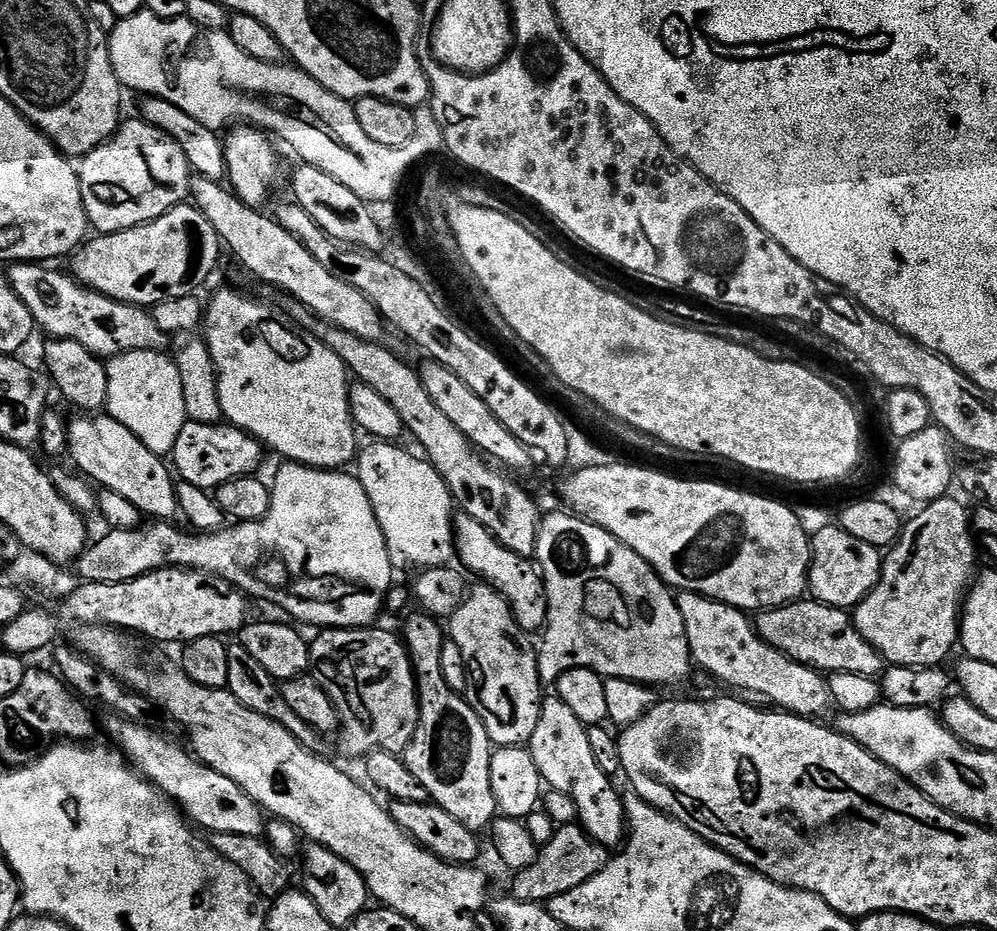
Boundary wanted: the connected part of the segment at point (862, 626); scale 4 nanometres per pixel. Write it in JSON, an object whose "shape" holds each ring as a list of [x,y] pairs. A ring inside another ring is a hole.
{"shape":[[[941,498],[923,505],[921,513],[903,525],[900,539],[887,549],[880,580],[872,593],[854,609],[854,623],[860,636],[877,648],[889,665],[902,668],[935,668],[955,649],[960,635],[962,601],[973,583],[978,544],[967,512],[953,498]]]}

